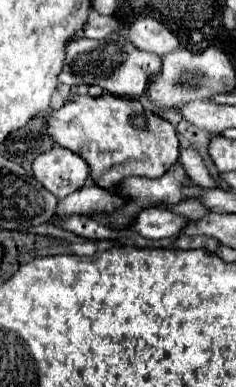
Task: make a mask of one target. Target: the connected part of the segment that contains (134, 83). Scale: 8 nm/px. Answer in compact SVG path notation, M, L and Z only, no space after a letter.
M114 32L108 38L102 40L88 40L88 38L76 38L68 44L66 50L66 62L64 70L60 74L60 82L68 86L78 84L98 84L104 90L108 90L114 96L142 96L146 94L150 80L162 72L162 58L150 52L142 52L122 32Z

